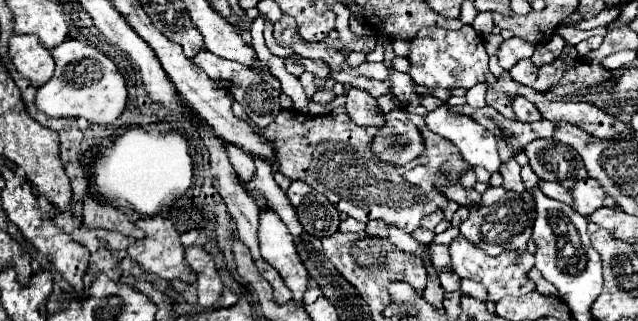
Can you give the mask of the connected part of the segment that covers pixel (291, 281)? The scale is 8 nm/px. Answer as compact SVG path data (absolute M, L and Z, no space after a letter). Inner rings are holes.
M256 194L256 198L260 198L260 226L258 226L258 242L260 242L260 254L262 254L262 260L268 262L270 266L274 266L282 280L286 282L286 286L292 290L294 294L294 300L298 300L302 304L302 296L306 292L306 284L308 284L308 272L298 256L298 250L296 250L296 244L294 244L294 236L288 232L286 224L280 220L280 216L276 212L272 212L266 202L262 200L260 194Z

